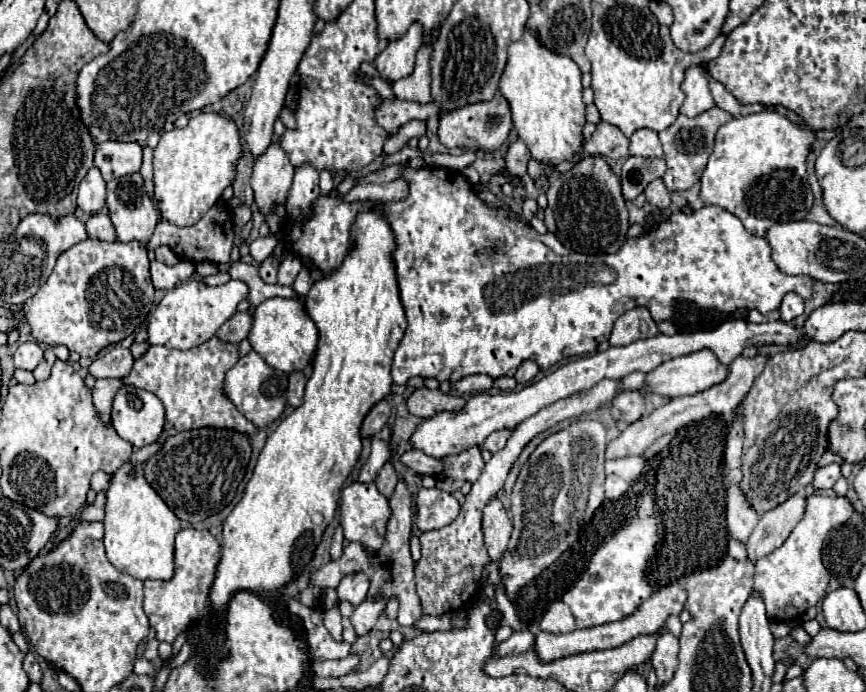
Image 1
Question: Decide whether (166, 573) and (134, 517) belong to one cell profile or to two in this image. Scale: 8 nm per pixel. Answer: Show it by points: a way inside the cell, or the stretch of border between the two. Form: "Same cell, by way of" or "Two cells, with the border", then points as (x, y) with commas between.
Same cell, by way of (165, 552), (138, 510)

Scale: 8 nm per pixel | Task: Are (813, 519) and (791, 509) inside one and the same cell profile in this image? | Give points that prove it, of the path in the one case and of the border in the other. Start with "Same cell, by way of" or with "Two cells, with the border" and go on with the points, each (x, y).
Two cells, with the border (755, 563), (760, 558), (768, 556), (770, 552), (774, 552), (776, 548), (780, 548), (788, 539), (792, 530), (804, 517), (808, 494)

